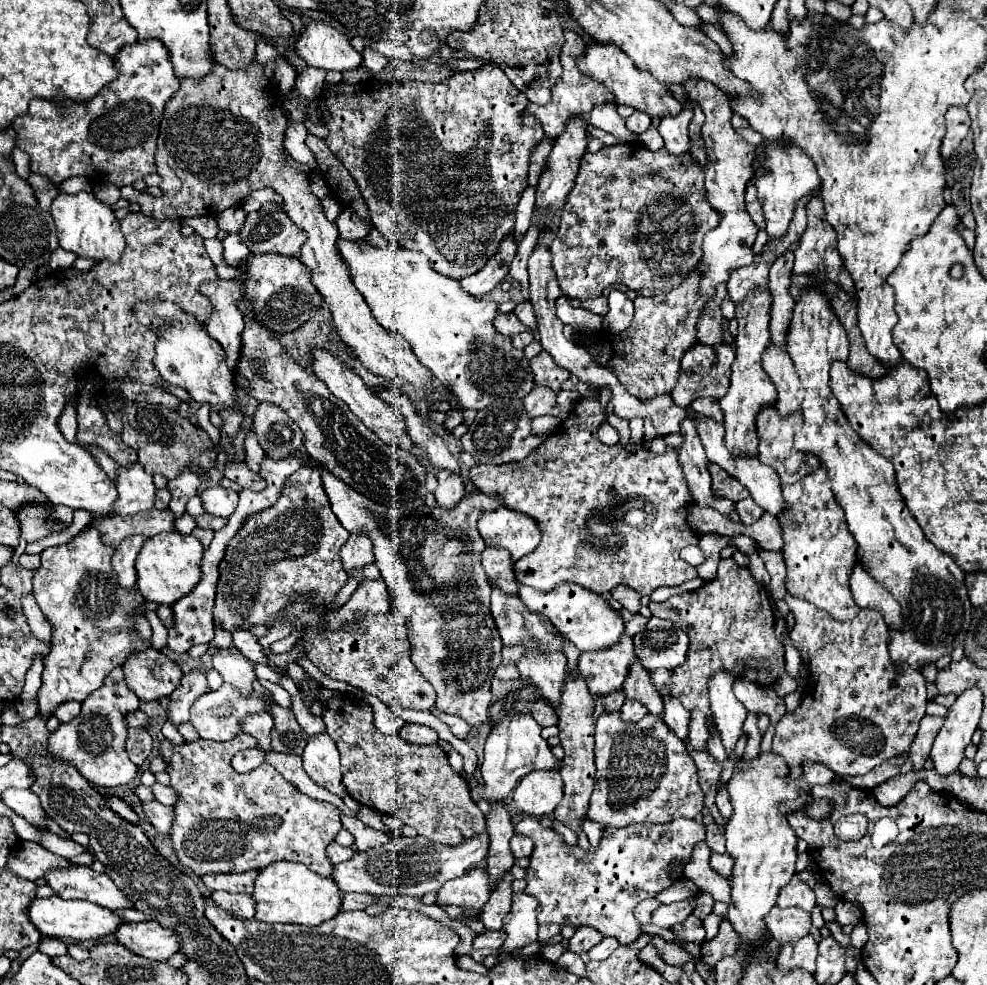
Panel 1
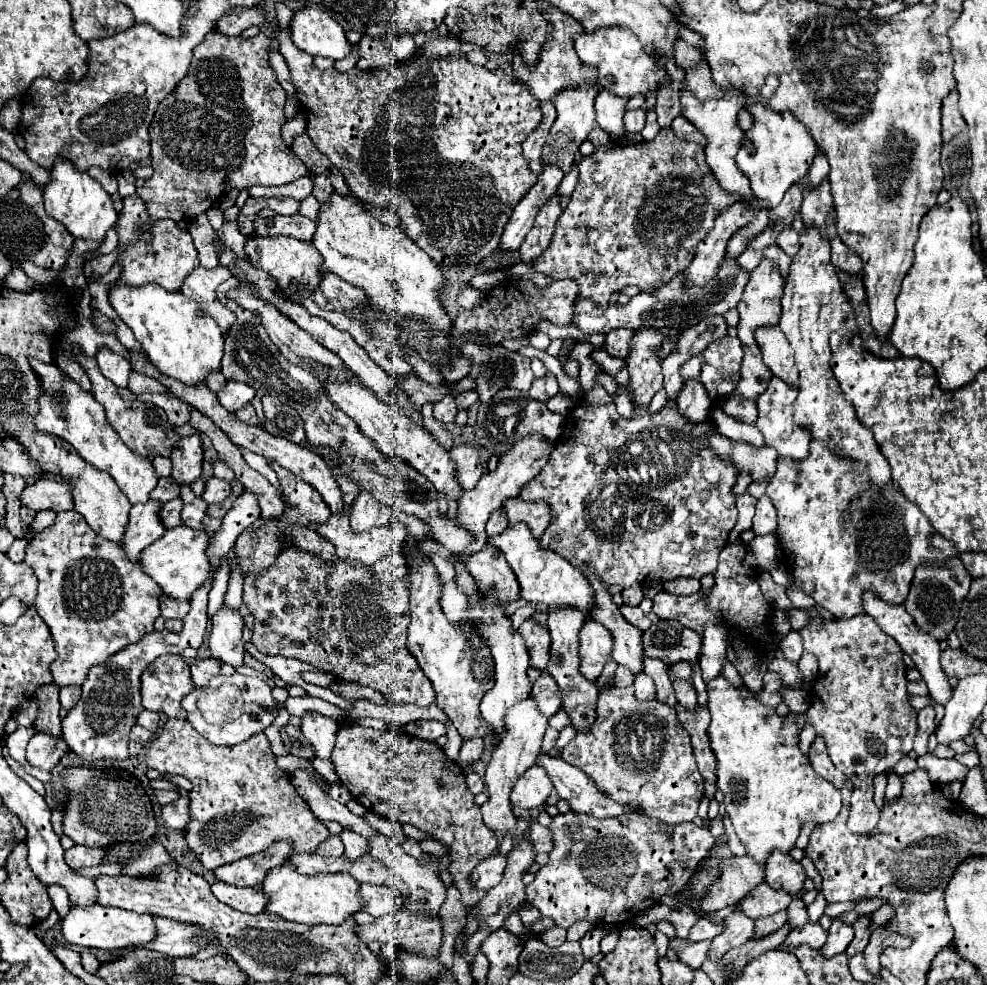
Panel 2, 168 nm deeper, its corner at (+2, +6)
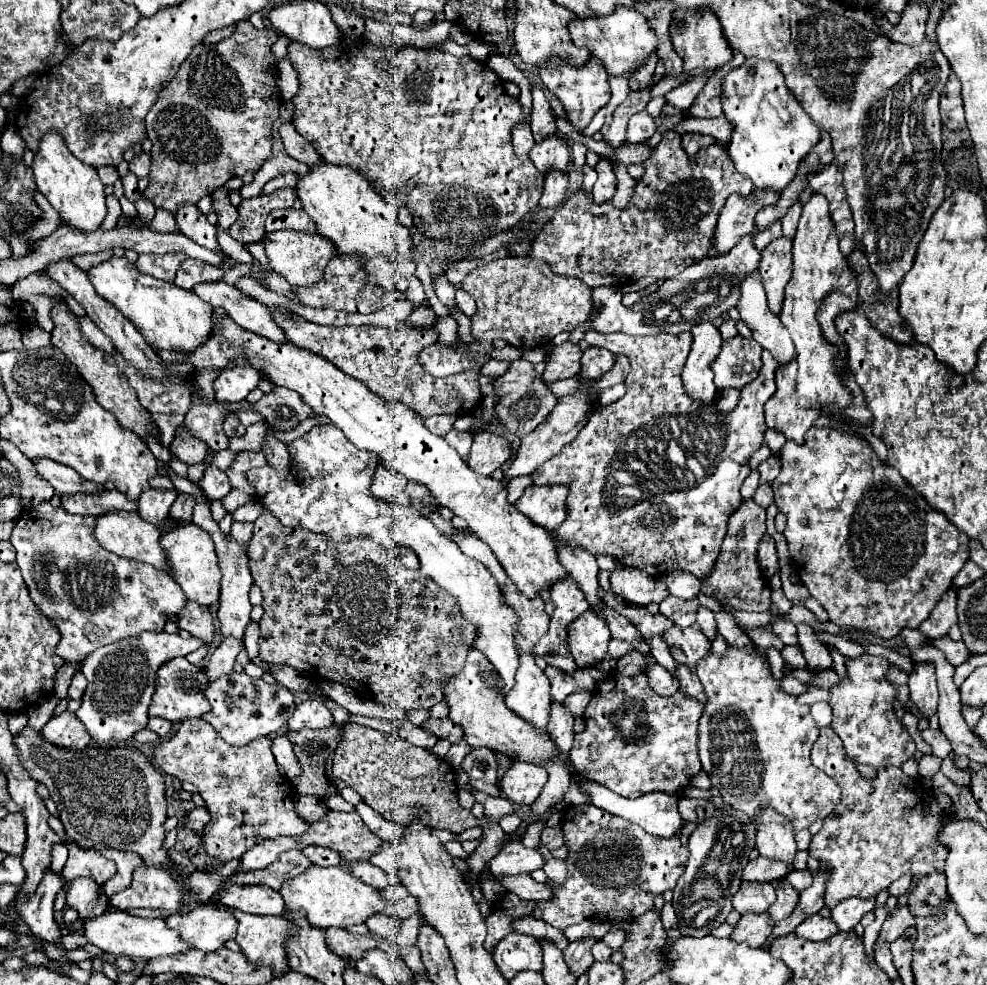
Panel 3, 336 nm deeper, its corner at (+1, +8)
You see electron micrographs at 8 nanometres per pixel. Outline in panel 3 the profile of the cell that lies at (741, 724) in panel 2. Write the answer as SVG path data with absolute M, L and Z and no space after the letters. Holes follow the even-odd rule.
M729 647L723 657L707 653L697 663L697 675L707 693L707 705L699 719L699 759L703 771L711 777L713 787L719 789L723 801L733 809L743 811L755 821L765 807L771 807L791 821L793 831L801 831L813 821L831 815L841 801L841 793L837 783L809 761L811 745L819 735L819 727L809 713L809 705L797 705L793 695L779 691L777 679L771 675L765 659L765 649L741 651Z

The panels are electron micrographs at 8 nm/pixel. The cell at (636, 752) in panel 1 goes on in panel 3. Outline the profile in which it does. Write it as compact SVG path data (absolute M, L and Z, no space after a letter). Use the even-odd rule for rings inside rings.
M637 673L635 677L619 675L619 681L599 683L593 699L585 709L585 731L575 735L575 743L571 747L571 763L579 775L585 779L597 781L617 795L637 799L651 791L663 791L675 797L685 797L687 787L691 787L691 779L701 771L699 755L697 755L697 721L703 713L703 705L685 697L683 693L675 693L671 697L661 697L653 693L649 687L645 673Z

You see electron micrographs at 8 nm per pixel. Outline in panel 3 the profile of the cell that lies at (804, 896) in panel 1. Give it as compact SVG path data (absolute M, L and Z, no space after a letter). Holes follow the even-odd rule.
M765 811L765 815L761 815L761 827L757 827L755 847L759 855L765 855L767 859L777 859L787 865L793 865L797 853L793 829L775 811Z

